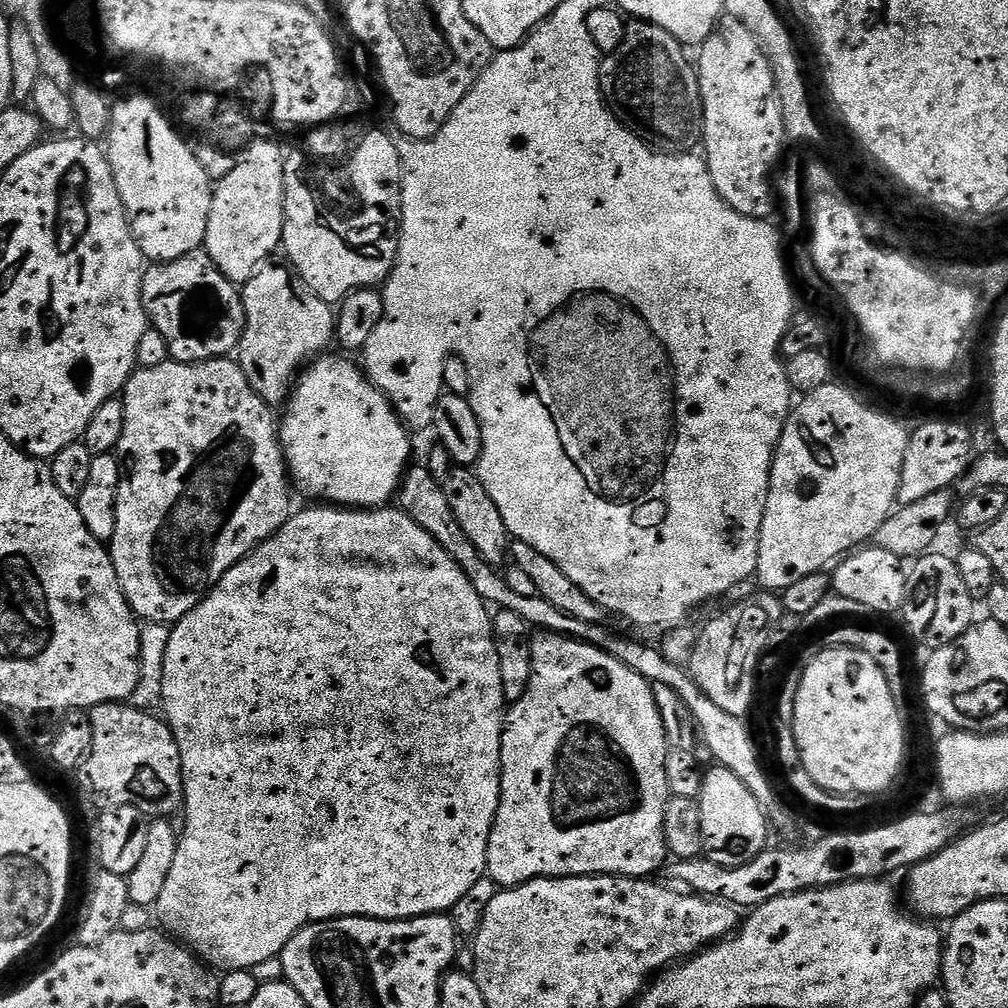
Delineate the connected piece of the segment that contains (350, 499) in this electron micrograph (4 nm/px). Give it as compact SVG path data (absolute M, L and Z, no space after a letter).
M324 354L319 358L311 361L301 371L298 379L295 381L294 387L286 401L286 407L283 409L284 420L279 421L278 435L280 438L280 446L284 450L284 463L290 473L291 479L305 492L308 496L313 496L313 501L323 502L328 506L339 506L341 508L383 508L389 503L388 500L397 495L400 491L401 483L404 479L405 472L410 467L408 459L412 456L412 440L408 437L408 432L404 429L405 421L399 412L396 411L393 401L389 400L371 380L362 371L361 365L355 364L352 360L347 360L344 356L332 356L333 354Z

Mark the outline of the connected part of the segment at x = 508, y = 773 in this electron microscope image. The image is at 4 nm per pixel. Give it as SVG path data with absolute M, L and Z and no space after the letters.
M537 631L532 637L532 677L526 694L518 703L507 709L500 751L500 805L490 830L490 842L486 850L487 879L500 884L501 889L517 888L531 880L555 878L557 876L634 876L648 878L669 859L664 819L668 809L670 793L666 780L666 760L670 745L666 730L662 726L662 714L654 702L652 685L642 674L634 674L630 666L618 662L593 644L560 636L557 632Z

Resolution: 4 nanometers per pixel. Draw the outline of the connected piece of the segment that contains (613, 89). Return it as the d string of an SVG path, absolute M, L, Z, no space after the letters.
M633 19L628 24L618 50L607 53L600 66L600 89L604 102L617 120L624 123L631 132L652 145L653 149L669 154L688 154L704 139L704 103L700 100L700 81L697 73L684 57L685 45L674 39L666 30L648 23L647 20Z

